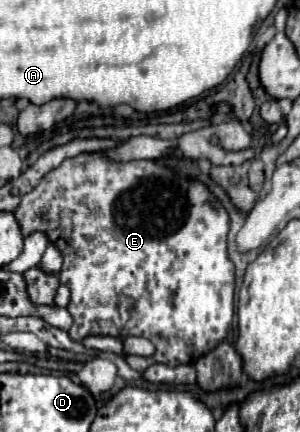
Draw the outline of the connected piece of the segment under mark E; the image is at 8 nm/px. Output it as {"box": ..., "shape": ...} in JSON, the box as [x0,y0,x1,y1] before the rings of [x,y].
{"box":[16,152,234,372],"shape":[[[94,152],[94,154],[80,154],[76,158],[68,158],[58,168],[48,172],[40,180],[40,184],[22,198],[22,202],[16,210],[16,218],[20,222],[24,236],[40,230],[48,236],[48,240],[64,256],[62,272],[58,274],[58,278],[60,278],[60,284],[70,288],[70,304],[66,306],[74,318],[74,324],[68,330],[70,338],[76,342],[80,342],[86,336],[112,336],[118,340],[124,340],[126,336],[148,338],[156,346],[154,356],[148,358],[146,364],[130,364],[134,370],[144,372],[146,366],[152,366],[152,364],[168,364],[168,366],[194,364],[200,356],[208,354],[212,348],[216,348],[228,336],[232,316],[234,316],[234,264],[228,258],[228,242],[226,242],[230,224],[228,224],[228,214],[224,210],[218,210],[214,204],[216,202],[204,184],[186,180],[186,178],[178,176],[176,172],[172,172],[172,168],[168,168],[156,160],[112,162],[112,160],[104,158],[100,152]]]}

